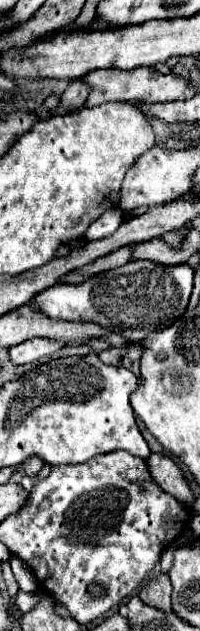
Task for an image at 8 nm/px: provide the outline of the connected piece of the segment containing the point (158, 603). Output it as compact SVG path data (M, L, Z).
M160 574L146 582L146 586L140 590L140 598L142 598L142 602L146 602L152 608L158 608L162 612L172 612L170 592L172 592L170 578L166 574Z

